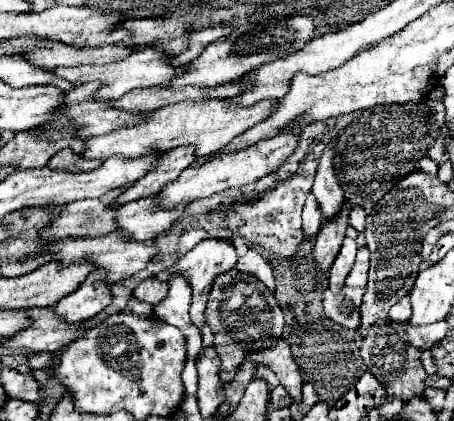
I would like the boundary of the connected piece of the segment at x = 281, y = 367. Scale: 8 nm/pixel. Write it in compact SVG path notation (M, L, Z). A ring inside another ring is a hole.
M279 340L275 348L269 348L269 350L261 350L261 352L255 352L253 354L253 364L263 364L263 366L269 366L281 386L285 386L285 390L289 392L289 396L293 398L293 402L301 402L301 386L303 386L303 378L301 378L301 372L299 372L299 366L295 364L293 356L291 356L291 348Z

